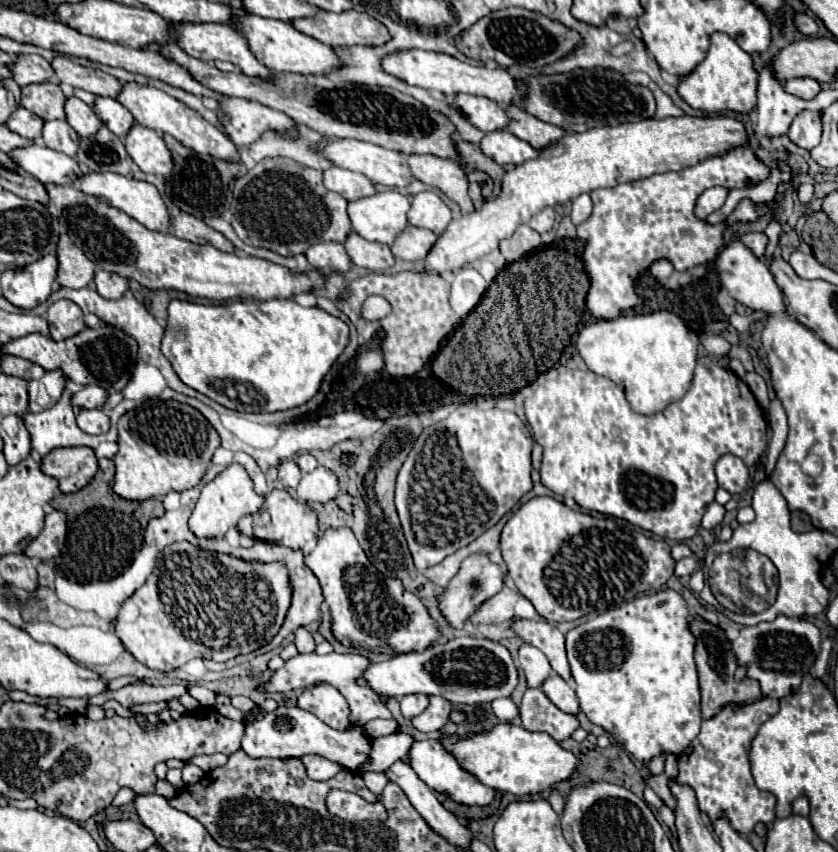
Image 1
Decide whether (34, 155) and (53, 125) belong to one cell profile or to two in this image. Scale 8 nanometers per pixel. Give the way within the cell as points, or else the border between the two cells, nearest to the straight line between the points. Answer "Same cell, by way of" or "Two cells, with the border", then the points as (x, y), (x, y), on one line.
Two cells, with the border (40, 142), (43, 142), (52, 150), (58, 150), (58, 152), (63, 152), (72, 158), (76, 158)

